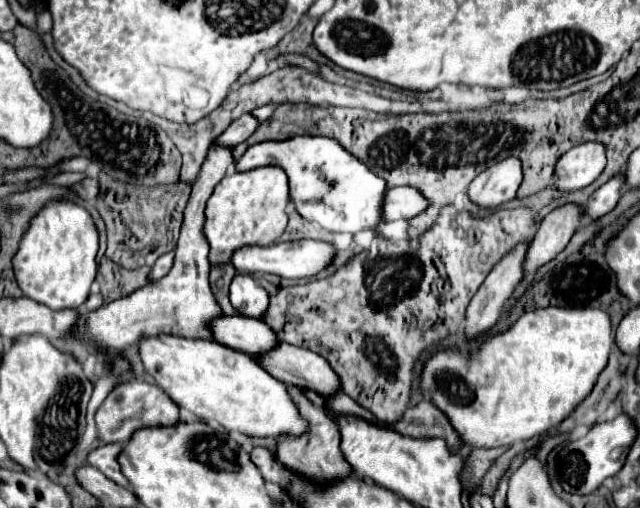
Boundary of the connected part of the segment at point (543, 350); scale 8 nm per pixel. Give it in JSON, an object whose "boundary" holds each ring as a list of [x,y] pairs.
{"boundary":[[[545,307],[545,309],[535,309],[535,311],[529,311],[525,315],[519,317],[519,321],[505,333],[499,333],[483,343],[479,343],[479,347],[475,351],[471,351],[471,361],[465,369],[465,361],[461,359],[459,351],[449,351],[449,349],[441,349],[433,355],[433,359],[429,359],[425,363],[425,369],[423,369],[423,375],[421,375],[421,387],[423,387],[423,393],[425,393],[425,399],[431,399],[451,421],[453,429],[457,433],[461,433],[461,437],[465,439],[465,443],[469,447],[499,447],[499,445],[515,445],[517,441],[527,441],[535,435],[543,435],[547,433],[551,427],[563,423],[573,411],[575,407],[593,391],[595,383],[597,383],[597,375],[605,369],[607,361],[609,361],[609,353],[611,353],[611,347],[615,345],[615,335],[613,335],[613,325],[611,325],[611,317],[601,311],[601,309],[591,309],[591,307]]]}

